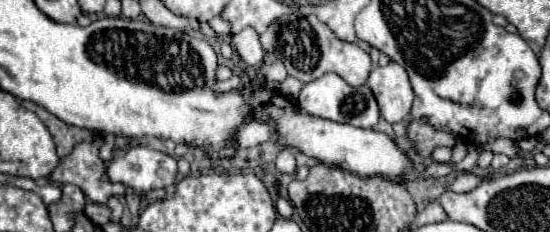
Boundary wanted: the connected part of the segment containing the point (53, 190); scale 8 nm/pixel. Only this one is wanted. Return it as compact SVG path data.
M44 185L44 187L40 187L38 189L38 193L40 193L40 197L42 197L42 201L46 203L46 205L50 205L50 203L54 203L54 201L58 201L58 197L60 197L60 187L58 185Z

